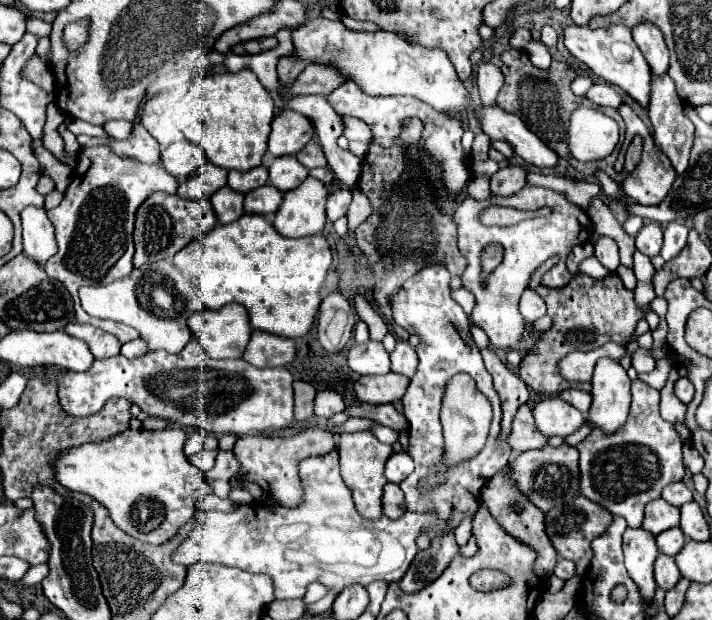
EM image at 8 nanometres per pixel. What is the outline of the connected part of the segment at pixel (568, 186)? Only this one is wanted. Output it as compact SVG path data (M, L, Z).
M528 173L527 183L535 186L548 186L550 190L556 188L558 192L566 194L566 198L582 210L588 210L592 198L600 192L600 186L596 182L570 180L562 176L544 176L543 173Z

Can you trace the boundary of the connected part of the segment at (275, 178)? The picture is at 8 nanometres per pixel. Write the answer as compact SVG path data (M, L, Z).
M280 156L272 160L268 174L272 186L276 186L282 192L288 192L300 186L300 182L308 176L308 168L300 166L300 162L294 156Z

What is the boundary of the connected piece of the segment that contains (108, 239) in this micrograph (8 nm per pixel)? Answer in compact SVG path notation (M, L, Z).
M94 146L94 148L82 148L76 164L74 178L64 194L64 200L48 212L48 218L52 220L56 228L56 242L58 242L58 254L48 260L44 266L46 274L60 280L70 296L74 298L74 310L76 320L82 324L98 326L110 334L114 334L122 344L140 338L138 330L124 326L120 322L112 320L100 320L88 316L78 300L78 288L88 284L110 284L118 278L128 276L134 256L134 242L132 242L132 230L134 230L134 218L140 204L154 192L166 192L176 194L178 182L174 176L170 176L162 166L142 164L130 158L120 158L112 154L106 146Z

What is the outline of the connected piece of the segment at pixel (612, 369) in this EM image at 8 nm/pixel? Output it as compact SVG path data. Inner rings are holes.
M600 358L592 378L590 426L600 426L606 434L614 434L628 418L631 402L631 380L626 370L612 358Z

